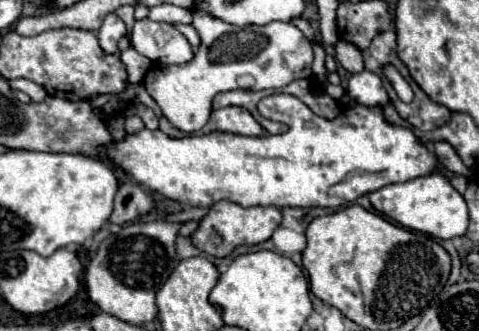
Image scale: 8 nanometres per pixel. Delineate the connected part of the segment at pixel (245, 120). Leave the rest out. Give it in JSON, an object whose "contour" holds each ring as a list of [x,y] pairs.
{"contour":[[[227,106],[211,112],[209,122],[197,134],[211,134],[211,132],[231,132],[241,136],[263,136],[265,130],[255,122],[255,118],[241,106]]]}

